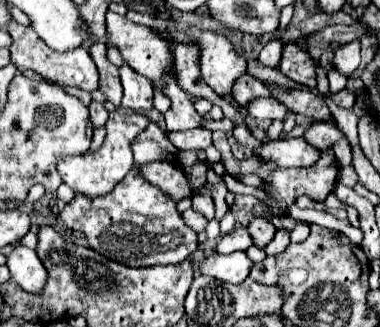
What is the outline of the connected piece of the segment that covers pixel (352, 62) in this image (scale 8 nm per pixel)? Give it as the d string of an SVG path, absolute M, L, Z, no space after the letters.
M353 40L349 44L343 44L339 50L335 50L333 68L339 70L347 78L349 78L349 74L353 74L357 70L359 62L361 62L361 56L359 56L359 40Z

